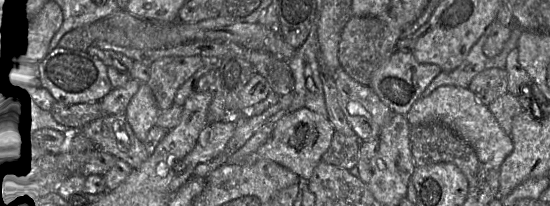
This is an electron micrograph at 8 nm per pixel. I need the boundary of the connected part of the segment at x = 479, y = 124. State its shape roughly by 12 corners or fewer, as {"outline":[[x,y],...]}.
{"outline":[[440,86],[406,114],[439,121],[499,170],[513,142],[468,88]]}

